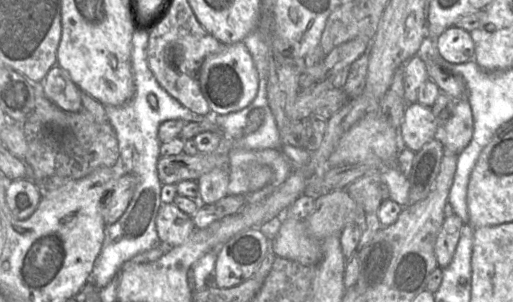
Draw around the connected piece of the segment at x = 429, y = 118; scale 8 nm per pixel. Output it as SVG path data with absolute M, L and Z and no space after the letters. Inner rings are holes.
M418 102L407 104L398 129L401 145L417 152L427 142L438 137L439 129L432 108Z

